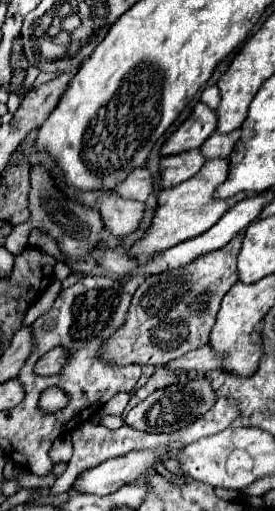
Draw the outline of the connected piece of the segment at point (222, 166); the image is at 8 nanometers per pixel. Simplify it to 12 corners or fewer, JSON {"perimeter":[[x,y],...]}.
{"perimeter":[[227,158],[161,190],[129,256],[151,256],[209,230],[233,204],[213,198]]}

